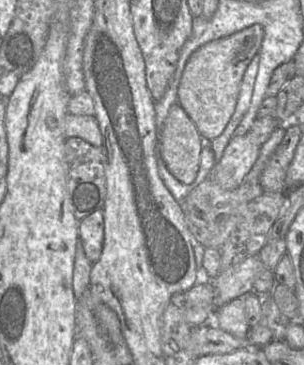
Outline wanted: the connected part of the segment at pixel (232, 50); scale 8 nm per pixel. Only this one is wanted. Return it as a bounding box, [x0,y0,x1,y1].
[178,24,264,142]

